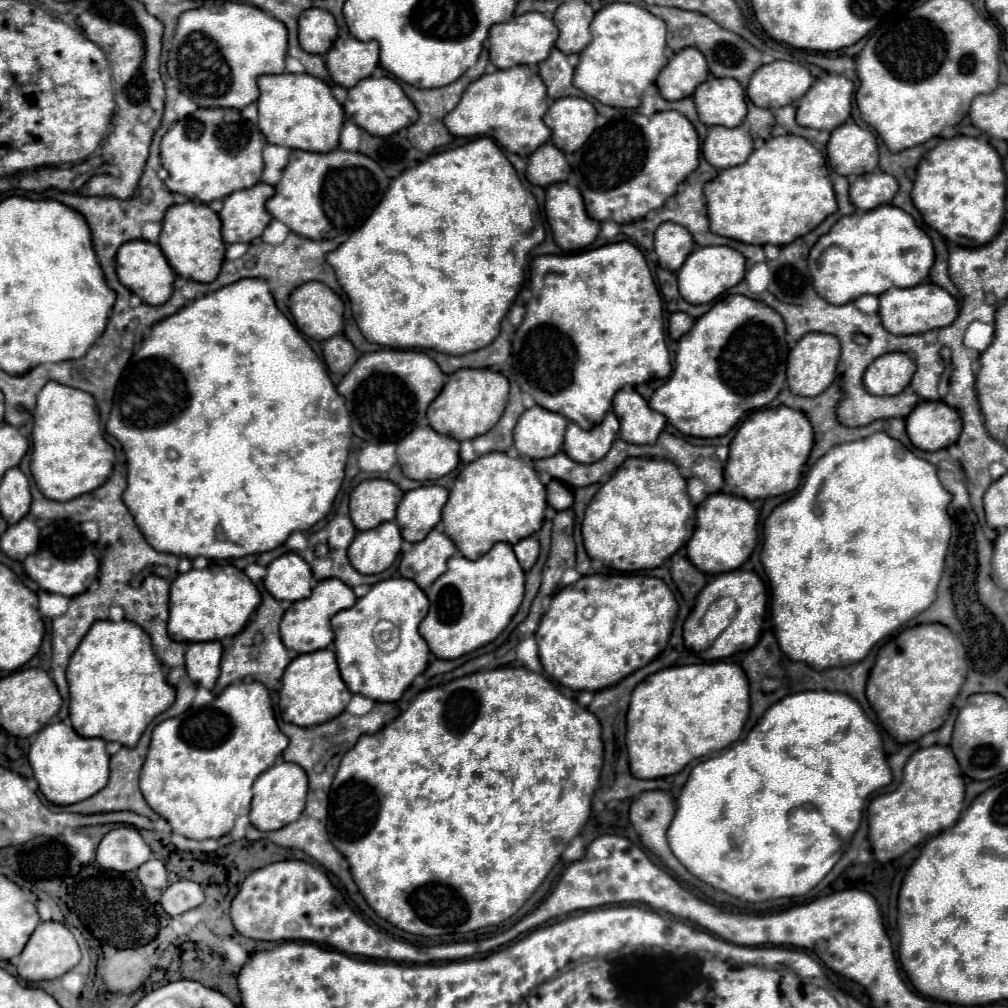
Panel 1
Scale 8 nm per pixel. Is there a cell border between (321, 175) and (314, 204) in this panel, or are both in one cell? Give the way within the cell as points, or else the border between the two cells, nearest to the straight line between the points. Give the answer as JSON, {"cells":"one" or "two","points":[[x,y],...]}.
{"cells":"one","points":[[306,188]]}

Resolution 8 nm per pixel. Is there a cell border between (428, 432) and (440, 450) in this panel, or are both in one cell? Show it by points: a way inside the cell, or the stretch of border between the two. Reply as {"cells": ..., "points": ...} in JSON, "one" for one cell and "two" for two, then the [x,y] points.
{"cells":"one","points":[[437,440]]}

